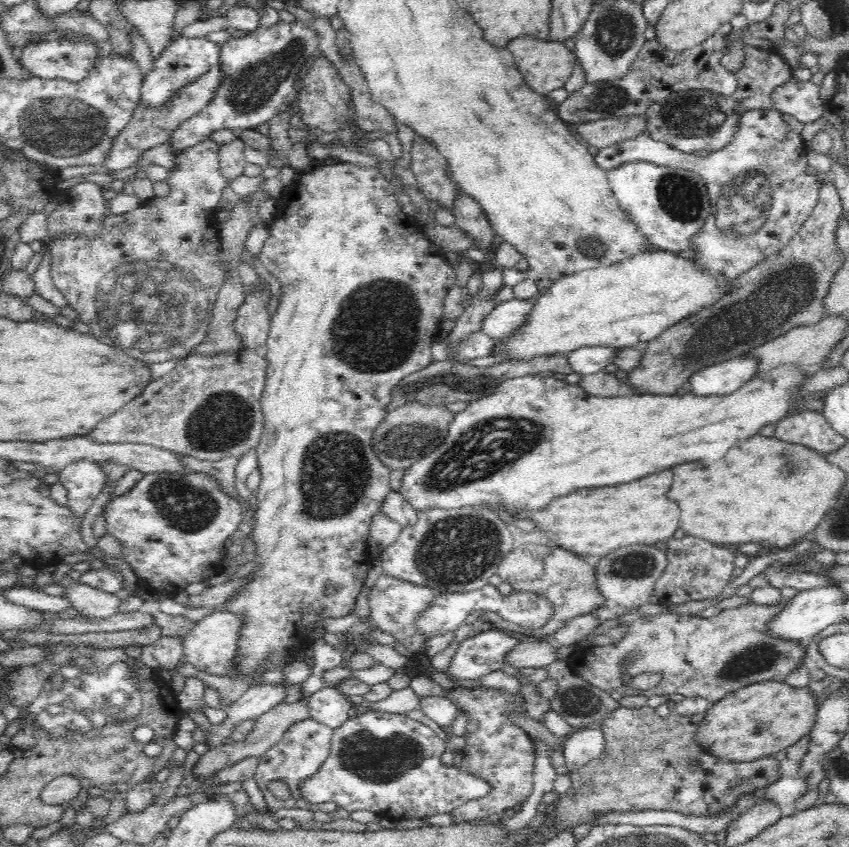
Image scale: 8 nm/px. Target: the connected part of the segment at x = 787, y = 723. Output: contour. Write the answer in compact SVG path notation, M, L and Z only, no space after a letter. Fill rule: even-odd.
M785 681L756 682L744 686L711 705L695 735L696 741L705 752L727 761L755 761L764 756L770 757L800 742L811 733L817 720L820 699L821 697L810 692L810 688L793 688Z

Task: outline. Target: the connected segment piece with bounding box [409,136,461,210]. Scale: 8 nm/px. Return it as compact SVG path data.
M415 137L411 148L412 170L418 191L429 201L438 201L442 208L452 210L460 187L450 178L444 155L426 138Z

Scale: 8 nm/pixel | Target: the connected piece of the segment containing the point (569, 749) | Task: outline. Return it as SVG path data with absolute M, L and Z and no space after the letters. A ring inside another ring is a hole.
M597 727L575 729L562 744L566 768L577 771L592 759L598 758L605 746L604 734Z

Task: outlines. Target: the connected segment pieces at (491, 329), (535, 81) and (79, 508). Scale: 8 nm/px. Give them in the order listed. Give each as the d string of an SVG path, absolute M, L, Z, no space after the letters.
M513 297L510 300L498 303L484 318L482 332L495 341L505 341L511 333L522 328L532 314L532 307L536 304L535 297L520 300Z
M516 38L514 42L508 44L508 50L512 52L516 66L520 68L528 86L538 94L547 96L556 90L562 88L566 84L566 80L570 78L574 66L578 64L577 56L572 53L563 42L552 42L551 40L536 40L536 38Z
M79 461L64 468L59 483L68 490L68 508L82 519L102 492L106 479L102 464Z

